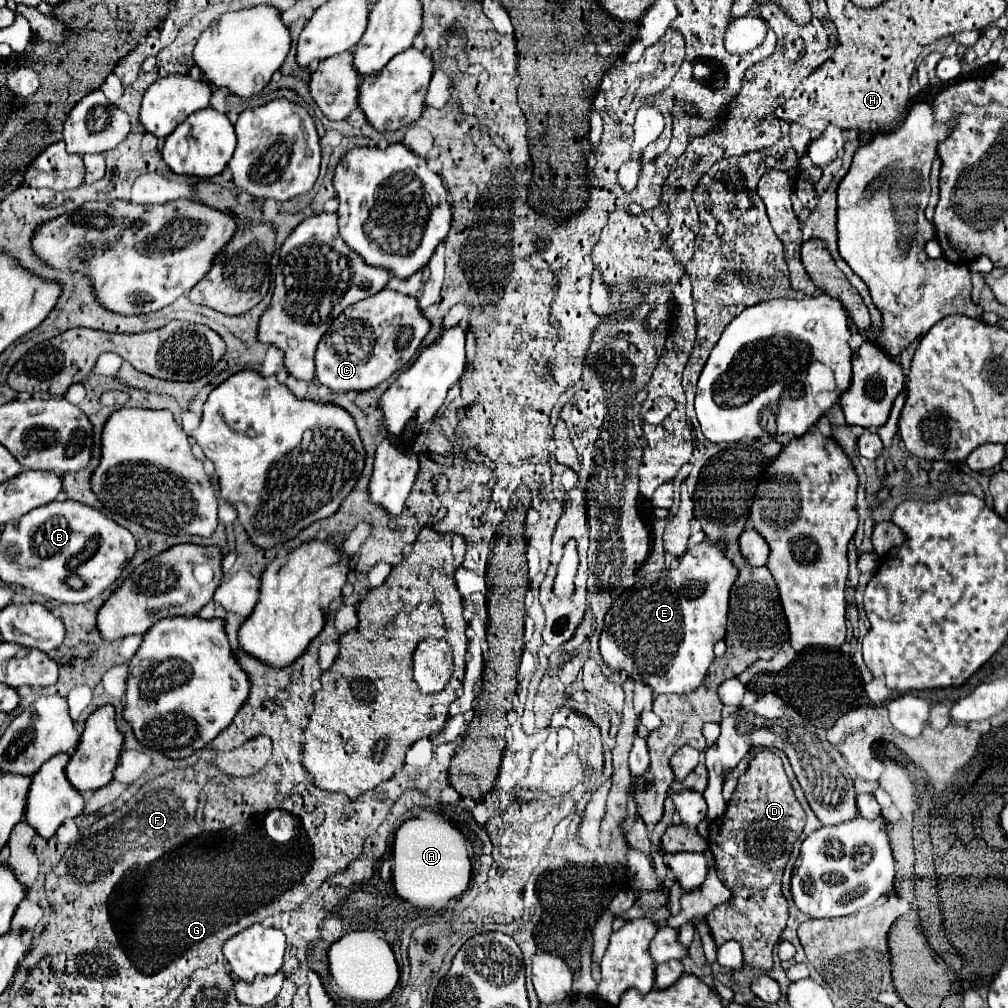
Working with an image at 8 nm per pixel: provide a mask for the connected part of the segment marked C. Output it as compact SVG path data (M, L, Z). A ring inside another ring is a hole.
M383 289L341 311L315 351L317 381L331 391L369 391L403 369L417 353L431 323L423 317L417 299Z

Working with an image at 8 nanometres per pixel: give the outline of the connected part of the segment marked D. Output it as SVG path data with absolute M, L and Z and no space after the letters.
M769 749L749 757L749 767L739 777L725 813L709 825L709 851L715 859L717 877L731 891L731 897L707 915L707 923L717 945L729 939L741 945L743 959L749 967L773 967L771 953L789 915L787 901L781 893L781 877L803 825L805 813L793 795L783 763Z

